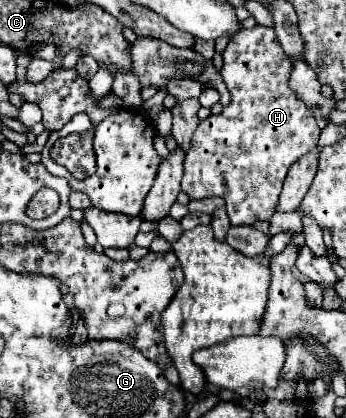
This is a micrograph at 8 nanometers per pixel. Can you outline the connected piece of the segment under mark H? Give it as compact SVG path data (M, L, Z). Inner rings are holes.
M262 25L240 29L240 33L236 33L236 37L232 37L232 41L228 43L222 57L224 67L220 75L230 91L232 101L228 107L222 109L220 115L210 115L198 125L184 159L182 191L190 199L220 195L226 201L226 211L232 225L252 225L256 221L268 221L274 215L274 207L282 191L288 167L316 147L320 129L312 113L308 113L308 107L296 97L296 91L288 89L294 63L290 55L280 49L274 29Z

